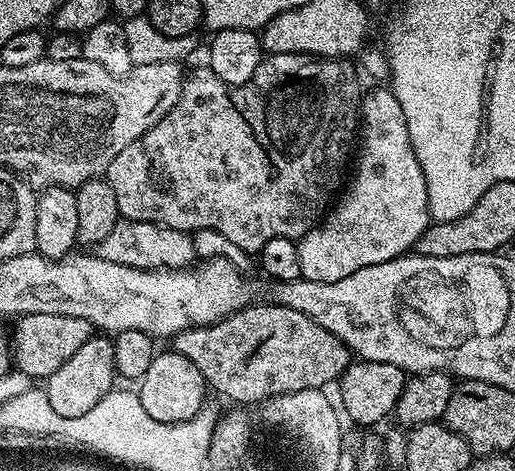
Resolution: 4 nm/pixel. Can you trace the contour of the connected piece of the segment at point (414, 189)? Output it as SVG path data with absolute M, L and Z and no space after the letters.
M391 88L372 89L369 93L367 90L361 96L358 156L354 161L354 169L355 165L356 174L353 175L352 182L350 177L346 188L339 194L338 200L329 208L320 224L296 241L300 275L308 281L338 283L338 279L346 279L346 275L354 275L354 271L362 267L370 267L374 263L386 263L395 257L405 256L409 251L415 250L420 242L420 236L428 230L430 218L426 179L414 155L414 147L410 143L410 131L406 131L406 115L402 115L402 107L399 106Z

